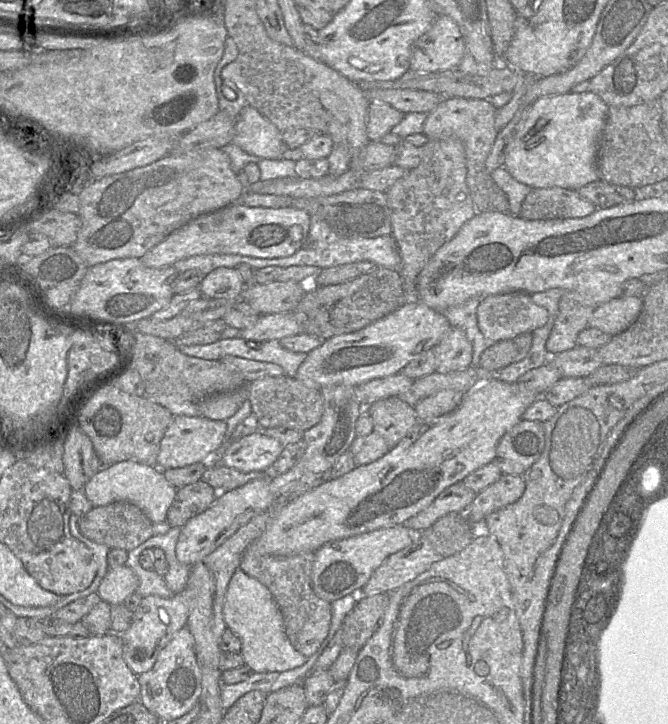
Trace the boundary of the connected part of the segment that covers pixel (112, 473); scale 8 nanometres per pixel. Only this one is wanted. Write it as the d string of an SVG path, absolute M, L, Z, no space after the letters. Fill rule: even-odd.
M127 460L101 468L84 486L87 499L93 507L106 506L113 502L131 502L137 505L152 523L167 520L167 512L174 501L176 489L157 466L149 466Z

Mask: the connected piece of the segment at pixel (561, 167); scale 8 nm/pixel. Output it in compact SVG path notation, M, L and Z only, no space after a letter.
M592 92L552 95L537 99L511 140L503 167L531 188L577 190L600 180L596 156L608 116L608 106Z

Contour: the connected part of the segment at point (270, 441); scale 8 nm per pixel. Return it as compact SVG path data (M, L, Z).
M259 430L240 439L231 440L221 450L218 459L214 460L214 464L220 463L242 472L264 472L281 455L283 448L284 446L277 439L269 437L263 430Z

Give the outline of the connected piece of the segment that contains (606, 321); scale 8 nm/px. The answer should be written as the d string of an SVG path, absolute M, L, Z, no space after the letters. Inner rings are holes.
M618 296L595 308L588 328L597 328L613 337L633 324L641 309L641 297Z

